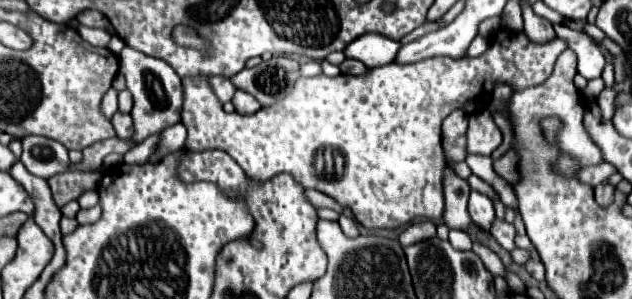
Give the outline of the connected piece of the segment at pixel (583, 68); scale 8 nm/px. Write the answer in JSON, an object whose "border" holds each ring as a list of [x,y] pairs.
{"border":[[[553,24],[553,28],[555,28],[555,34],[557,34],[559,38],[567,40],[567,42],[569,42],[569,48],[577,54],[577,58],[579,58],[577,72],[579,72],[585,80],[599,78],[601,72],[603,72],[605,60],[603,60],[601,50],[597,48],[597,44],[595,44],[585,32],[571,30],[571,28],[567,28],[565,24]]]}

